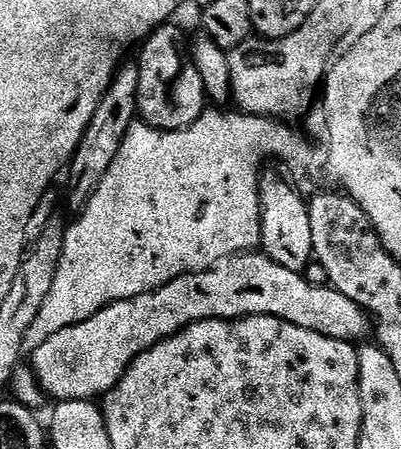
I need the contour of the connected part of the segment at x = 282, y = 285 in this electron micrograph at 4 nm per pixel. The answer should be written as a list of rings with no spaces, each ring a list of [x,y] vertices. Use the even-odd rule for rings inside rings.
[[[264,252],[234,253],[232,257],[222,257],[209,269],[198,273],[185,273],[155,291],[147,291],[138,297],[105,305],[95,315],[91,315],[91,319],[83,319],[83,323],[75,323],[71,327],[63,327],[63,331],[55,331],[55,335],[51,335],[32,350],[31,372],[37,376],[42,390],[48,396],[50,393],[54,397],[54,402],[93,401],[104,398],[106,393],[117,386],[119,379],[129,370],[129,364],[140,353],[155,347],[168,337],[182,333],[188,325],[194,325],[196,321],[230,321],[259,315],[281,317],[299,327],[307,327],[316,333],[354,343],[360,342],[360,337],[371,329],[369,314],[346,293],[341,293],[328,284],[311,283],[304,272],[283,267],[265,256]]]

